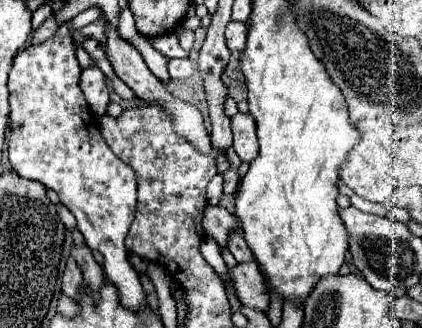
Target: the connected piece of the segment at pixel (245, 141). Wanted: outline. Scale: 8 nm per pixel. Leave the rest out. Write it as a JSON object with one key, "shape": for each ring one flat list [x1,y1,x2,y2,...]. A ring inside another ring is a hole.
{"shape":[[237,113,231,119,231,129,233,129,233,149,237,151,241,161,251,163,259,153,255,119,249,113]]}

